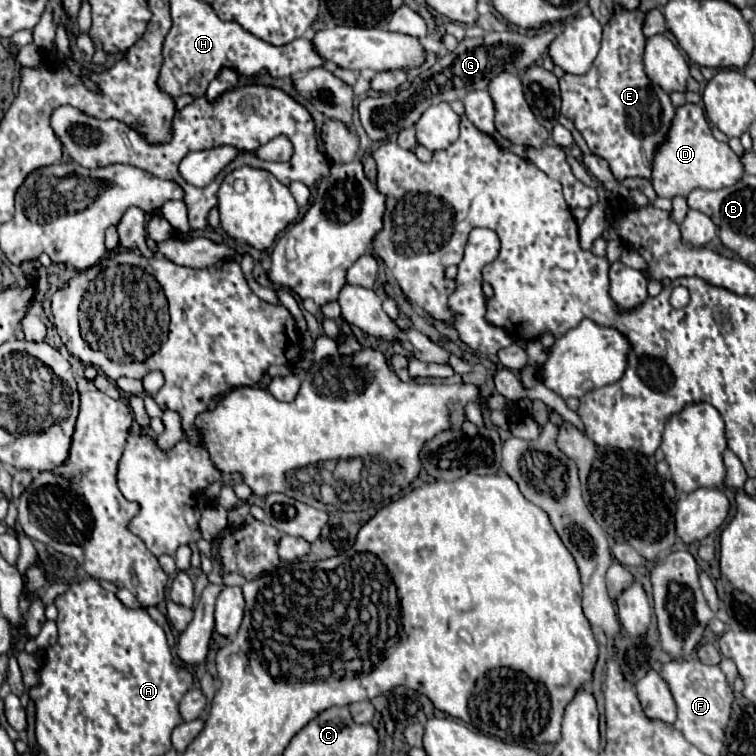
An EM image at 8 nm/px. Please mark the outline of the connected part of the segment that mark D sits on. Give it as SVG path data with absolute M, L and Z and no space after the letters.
M684 104L676 110L672 128L668 132L666 144L654 156L652 166L652 186L656 196L674 198L688 196L694 188L704 190L720 190L740 182L744 176L742 160L730 150L728 144L718 142L708 126L704 110L700 104Z

